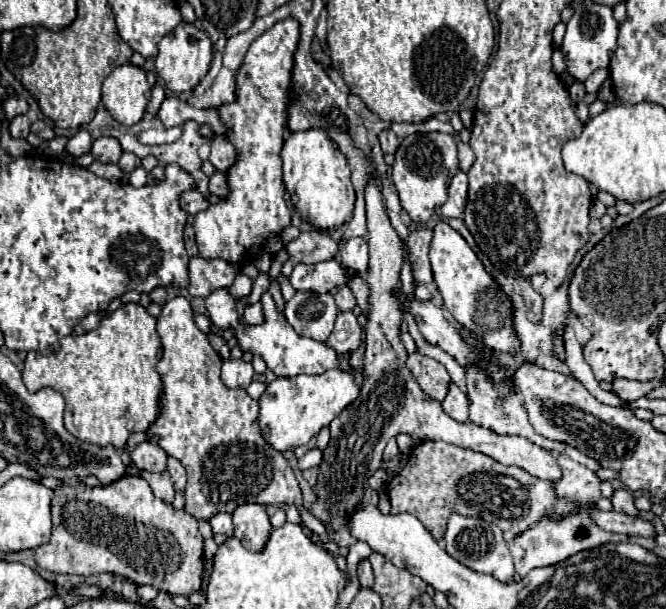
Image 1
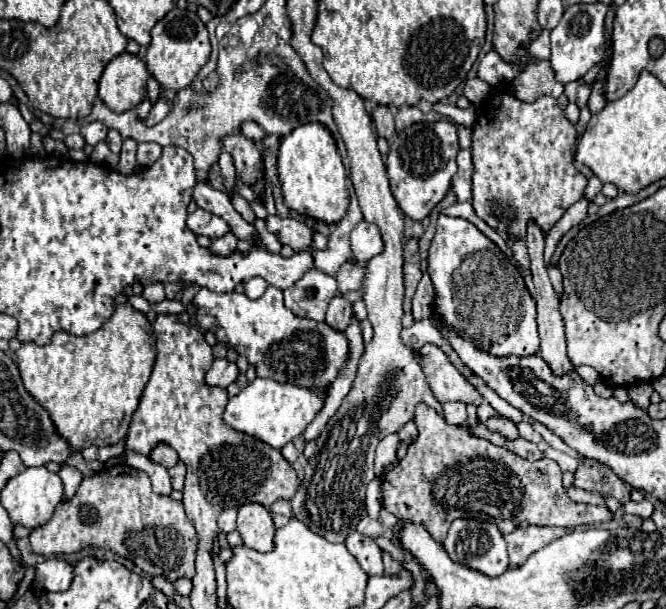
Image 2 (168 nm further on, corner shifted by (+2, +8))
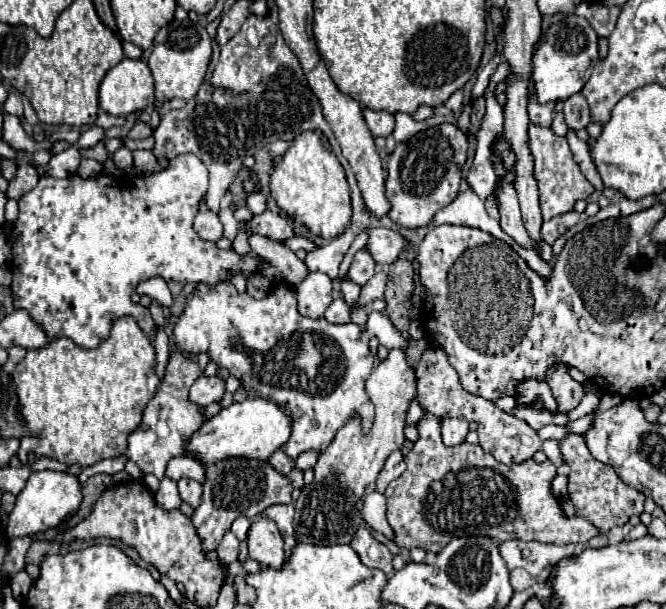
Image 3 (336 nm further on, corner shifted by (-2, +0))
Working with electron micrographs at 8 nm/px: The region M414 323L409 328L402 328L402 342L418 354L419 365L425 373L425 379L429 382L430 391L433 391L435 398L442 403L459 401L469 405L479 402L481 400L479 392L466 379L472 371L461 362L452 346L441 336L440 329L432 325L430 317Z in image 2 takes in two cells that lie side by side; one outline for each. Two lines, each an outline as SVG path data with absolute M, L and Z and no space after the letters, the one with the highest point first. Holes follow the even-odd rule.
M425 317L425 319L414 323L415 324L409 328L402 328L401 338L405 346L408 346L417 353L425 344L436 344L444 350L446 356L450 358L450 361L457 370L461 372L463 377L471 375L472 371L461 362L459 356L453 351L452 346L450 346L448 341L441 336L440 329L437 329L436 326L432 325L430 317Z
M425 344L418 354L418 362L429 382L430 391L439 402L459 401L466 405L481 400L479 392L457 370L444 350L436 344Z

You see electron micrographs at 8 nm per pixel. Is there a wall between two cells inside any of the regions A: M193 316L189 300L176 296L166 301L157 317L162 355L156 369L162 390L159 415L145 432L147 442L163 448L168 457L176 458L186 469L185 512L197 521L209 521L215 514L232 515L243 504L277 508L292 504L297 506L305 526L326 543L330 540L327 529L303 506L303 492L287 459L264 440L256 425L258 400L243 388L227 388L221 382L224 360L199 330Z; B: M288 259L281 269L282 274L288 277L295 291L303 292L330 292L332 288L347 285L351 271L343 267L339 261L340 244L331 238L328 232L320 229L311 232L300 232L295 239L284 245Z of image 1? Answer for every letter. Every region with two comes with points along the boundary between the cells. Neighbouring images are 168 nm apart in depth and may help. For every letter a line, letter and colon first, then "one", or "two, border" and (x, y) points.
A: one
B: two, border (337, 258), (310, 264), (299, 263), (290, 272), (288, 277)

